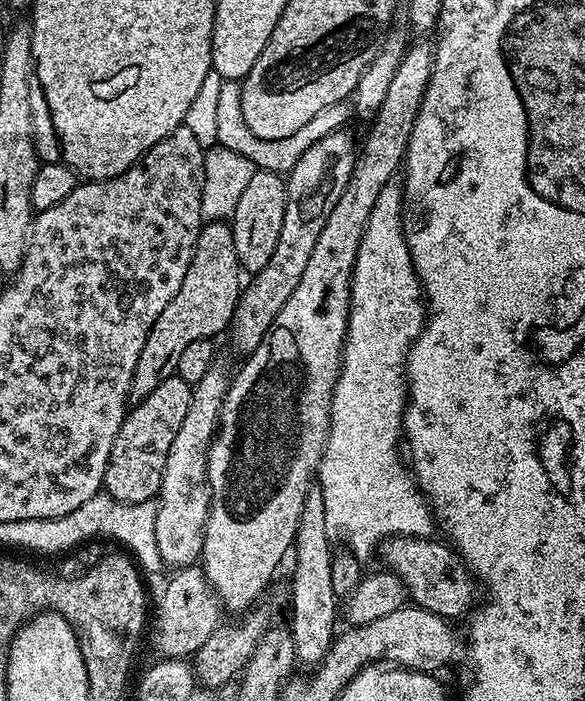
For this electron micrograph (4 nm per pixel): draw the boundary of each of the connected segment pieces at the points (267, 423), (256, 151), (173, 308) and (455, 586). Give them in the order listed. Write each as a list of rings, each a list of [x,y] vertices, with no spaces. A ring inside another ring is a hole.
[[[420,38],[408,49],[403,49],[402,55],[397,59],[397,70],[394,78],[387,87],[386,98],[382,101],[382,106],[378,107],[375,117],[367,125],[368,133],[359,145],[356,154],[356,165],[350,174],[350,182],[346,182],[346,190],[342,190],[342,198],[338,198],[338,203],[334,205],[334,210],[330,210],[330,218],[326,218],[326,226],[322,226],[322,234],[318,234],[318,242],[314,242],[314,251],[310,254],[310,260],[306,265],[306,270],[302,273],[302,278],[298,281],[298,286],[290,298],[286,299],[286,304],[278,311],[273,324],[261,340],[261,344],[252,352],[247,353],[244,365],[240,368],[237,376],[231,377],[228,385],[228,393],[222,402],[220,411],[220,424],[216,427],[216,436],[212,439],[212,445],[208,447],[208,488],[212,491],[212,504],[208,507],[208,521],[204,527],[204,541],[200,551],[199,563],[204,570],[204,576],[208,580],[208,585],[216,593],[216,599],[220,601],[225,609],[228,608],[235,614],[243,614],[257,603],[256,600],[264,592],[264,587],[272,580],[272,575],[276,572],[276,567],[284,560],[284,555],[289,555],[290,549],[296,543],[296,531],[298,530],[298,518],[302,514],[302,506],[306,502],[306,494],[314,486],[314,481],[318,476],[320,459],[324,453],[324,447],[328,441],[328,427],[332,419],[330,418],[330,406],[332,405],[332,387],[336,384],[336,379],[340,373],[340,358],[344,346],[344,335],[348,329],[348,307],[350,306],[350,286],[352,285],[352,271],[354,262],[358,258],[358,246],[362,242],[362,234],[366,230],[366,222],[370,222],[370,210],[374,206],[374,198],[378,198],[378,190],[382,186],[393,183],[395,172],[401,171],[404,163],[404,155],[408,149],[410,140],[410,130],[414,128],[414,122],[418,116],[418,110],[422,106],[422,98],[426,94],[426,86],[430,82],[430,74],[434,66],[434,44],[431,39]]]
[[[225,80],[219,86],[221,88],[216,92],[216,109],[212,112],[212,124],[216,127],[215,143],[242,154],[243,158],[248,158],[261,172],[287,174],[294,166],[294,162],[298,162],[298,158],[302,158],[302,154],[306,154],[306,150],[310,150],[310,146],[318,142],[318,138],[326,138],[326,134],[341,131],[347,125],[344,123],[350,119],[349,105],[335,104],[326,106],[326,110],[322,110],[315,118],[310,118],[310,122],[306,122],[306,126],[301,126],[296,133],[290,134],[290,138],[277,140],[258,138],[250,134],[250,126],[246,126],[246,118],[242,118],[240,84],[235,80]]]
[[[209,220],[201,227],[196,239],[196,249],[186,278],[178,286],[178,294],[166,302],[166,310],[158,314],[150,334],[146,334],[146,346],[138,354],[138,366],[134,366],[134,378],[130,393],[133,401],[146,398],[158,382],[176,375],[178,357],[184,353],[190,342],[212,340],[220,331],[227,329],[232,322],[232,315],[239,304],[242,283],[242,269],[238,254],[234,250],[234,234],[231,223],[224,220]]]
[[[389,536],[378,549],[379,559],[384,559],[383,567],[392,572],[404,583],[407,599],[415,607],[425,608],[434,614],[445,618],[460,616],[471,613],[476,600],[476,588],[478,592],[478,581],[472,575],[467,564],[460,559],[459,555],[447,543],[439,544],[436,538],[423,538],[420,536]]]

